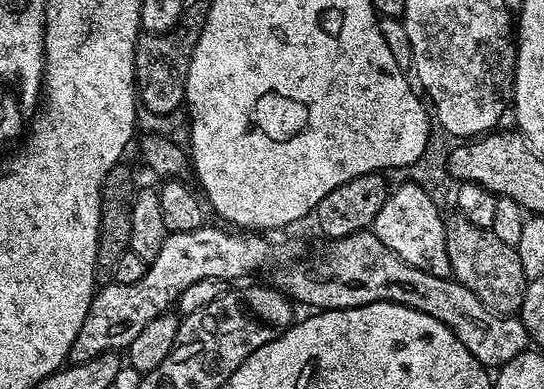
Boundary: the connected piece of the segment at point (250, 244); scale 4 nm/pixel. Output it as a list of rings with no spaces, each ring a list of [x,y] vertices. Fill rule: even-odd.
[[[205,224],[193,232],[168,233],[165,244],[161,244],[161,252],[150,262],[145,276],[141,276],[137,284],[112,281],[111,286],[100,285],[89,304],[85,324],[81,324],[77,340],[73,340],[70,361],[84,362],[106,350],[119,352],[133,344],[145,324],[149,324],[149,320],[153,320],[158,314],[168,313],[178,303],[181,292],[189,288],[189,284],[197,284],[197,280],[218,278],[220,282],[227,284],[230,283],[230,278],[255,274],[258,270],[265,269],[271,261],[295,258],[303,250],[299,242],[275,242],[271,246],[267,239],[270,237],[262,233],[246,234],[219,226]]]

